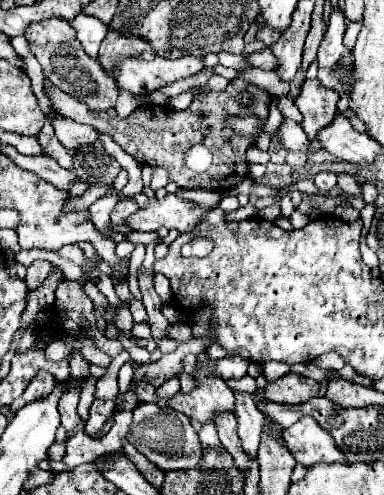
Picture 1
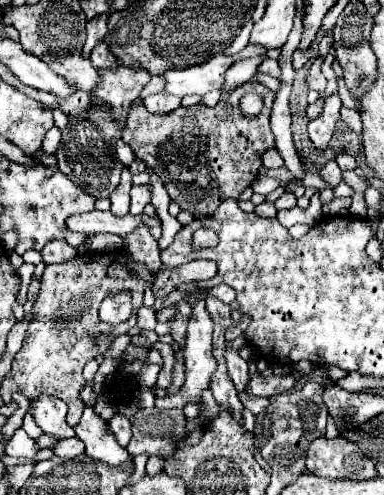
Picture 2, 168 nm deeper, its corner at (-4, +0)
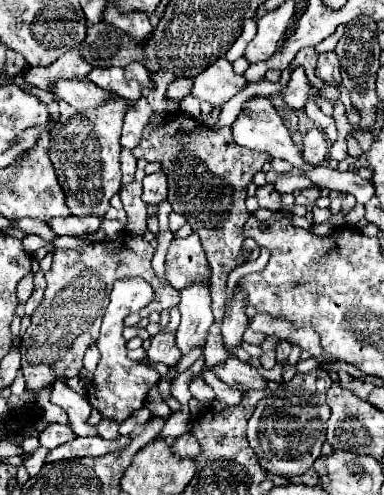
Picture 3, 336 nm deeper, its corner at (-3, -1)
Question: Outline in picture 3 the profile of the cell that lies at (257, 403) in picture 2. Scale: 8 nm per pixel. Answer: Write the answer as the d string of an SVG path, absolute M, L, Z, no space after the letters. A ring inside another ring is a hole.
M203 370L203 372L197 374L197 376L201 376L201 378L215 390L217 398L221 398L223 402L227 402L227 404L237 404L237 402L241 400L241 392L235 390L235 388L231 388L231 386L227 386L225 382L221 382L213 372Z

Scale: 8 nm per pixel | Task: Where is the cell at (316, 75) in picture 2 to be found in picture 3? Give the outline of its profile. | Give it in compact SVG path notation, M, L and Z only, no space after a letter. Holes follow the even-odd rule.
M299 66L299 68L293 72L287 88L283 90L283 100L285 100L285 104L287 104L289 108L295 108L295 110L303 108L305 102L307 102L307 90L309 90L309 80L307 80L307 76L305 76L305 70Z

